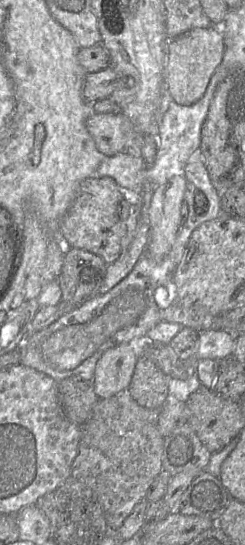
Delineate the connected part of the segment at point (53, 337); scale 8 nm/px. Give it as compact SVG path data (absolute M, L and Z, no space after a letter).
M214 194L213 211L209 214L207 211L203 214L195 212L188 226L179 228L171 251L162 261L155 262L144 254L132 271L109 291L85 300L48 327L29 335L19 349L20 364L45 373L57 382L70 376L92 380L96 363L106 350L122 343L141 343L146 339L148 331L162 321L161 309L155 300L157 289L173 281L174 271L183 257L192 232L222 213L220 197Z

